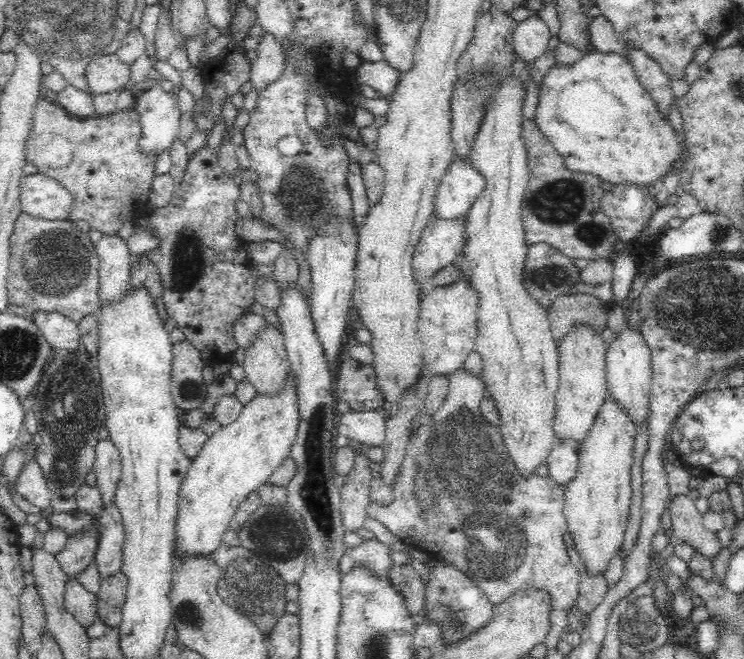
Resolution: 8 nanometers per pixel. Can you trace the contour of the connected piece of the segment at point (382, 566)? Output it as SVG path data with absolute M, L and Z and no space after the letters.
M366 538L358 548L348 549L340 560L341 575L348 574L354 564L369 566L375 571L375 574L387 574L392 561L390 555L393 548L387 548L377 539Z

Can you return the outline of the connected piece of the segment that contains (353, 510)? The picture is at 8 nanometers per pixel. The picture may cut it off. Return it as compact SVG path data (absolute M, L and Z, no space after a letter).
M356 452L354 468L345 476L340 494L342 525L344 533L356 533L365 526L370 500L371 478L375 474L368 466L368 458Z

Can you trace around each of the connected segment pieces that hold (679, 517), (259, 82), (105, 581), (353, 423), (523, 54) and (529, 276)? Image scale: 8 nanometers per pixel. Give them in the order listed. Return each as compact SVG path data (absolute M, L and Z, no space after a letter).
M687 494L674 495L668 502L667 510L672 518L672 528L670 531L673 533L674 539L688 542L695 550L698 550L703 556L711 558L711 560L718 555L722 544L720 544L716 534L705 528L702 519L703 514L694 505L694 499Z
M264 29L259 34L259 38L255 50L258 56L250 66L249 80L260 92L274 83L274 80L278 80L278 76L281 76L282 70L284 70L285 55L281 43L268 29Z
M120 571L116 575L102 577L100 591L95 595L99 621L108 627L120 624L122 604L127 596L127 577Z
M382 409L350 410L338 414L335 434L343 434L366 446L381 446L385 440L385 419Z
M538 12L530 14L528 18L517 22L516 30L513 34L513 48L525 62L534 62L536 56L544 54L548 48L548 42L552 32L548 29L546 22L540 17Z
M541 242L529 245L524 262L524 285L528 293L543 307L550 307L579 282L581 269L552 245Z

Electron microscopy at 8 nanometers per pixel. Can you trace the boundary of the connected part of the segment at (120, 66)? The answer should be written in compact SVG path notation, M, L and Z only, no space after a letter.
M116 53L88 62L85 76L91 92L96 95L122 91L130 87L131 64L126 64Z

